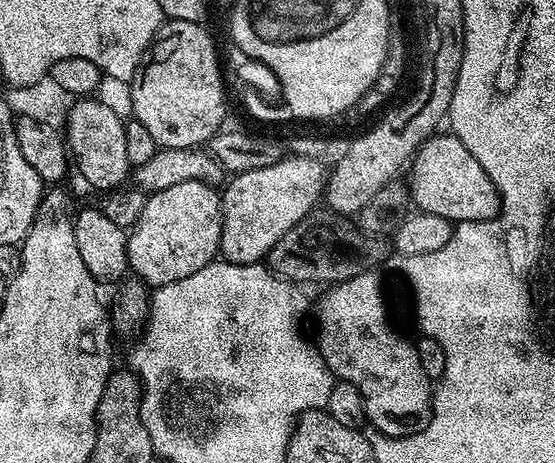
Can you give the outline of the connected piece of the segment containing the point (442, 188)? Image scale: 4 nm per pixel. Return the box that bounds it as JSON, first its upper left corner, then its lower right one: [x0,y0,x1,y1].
[410,133,500,223]

